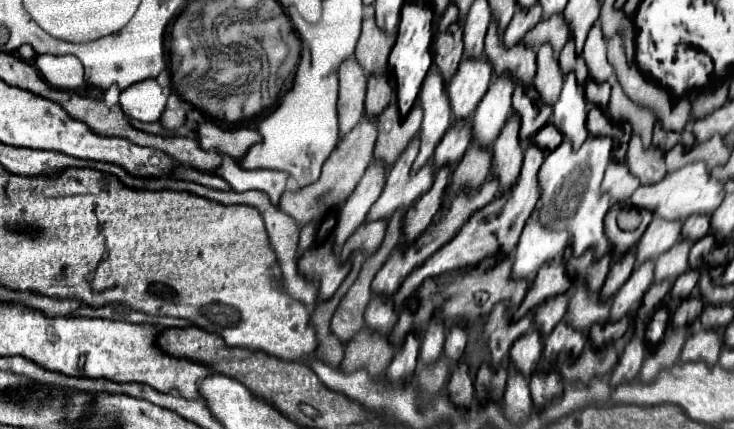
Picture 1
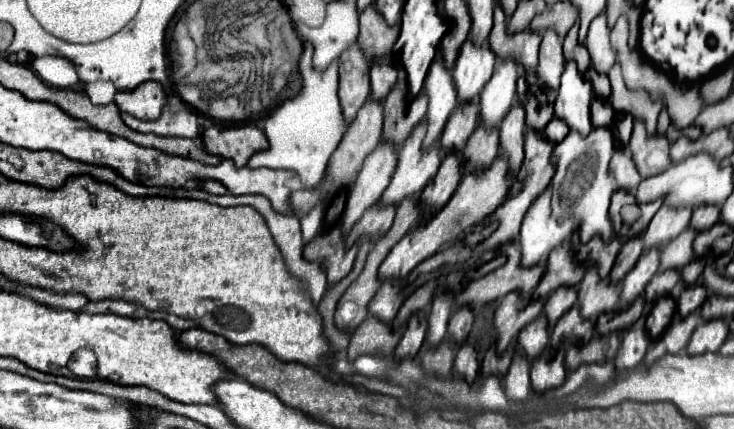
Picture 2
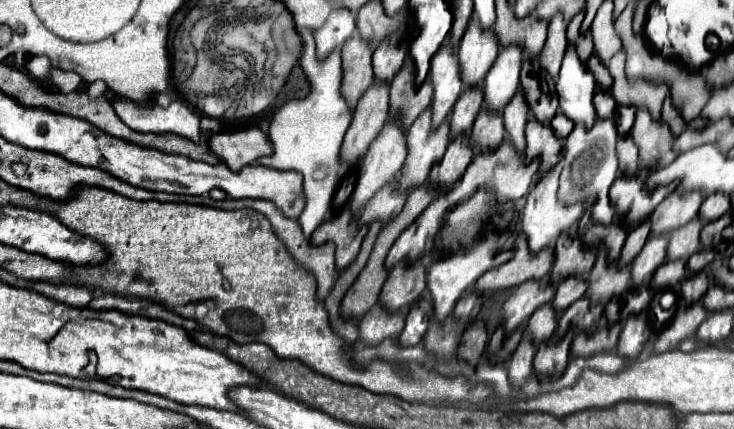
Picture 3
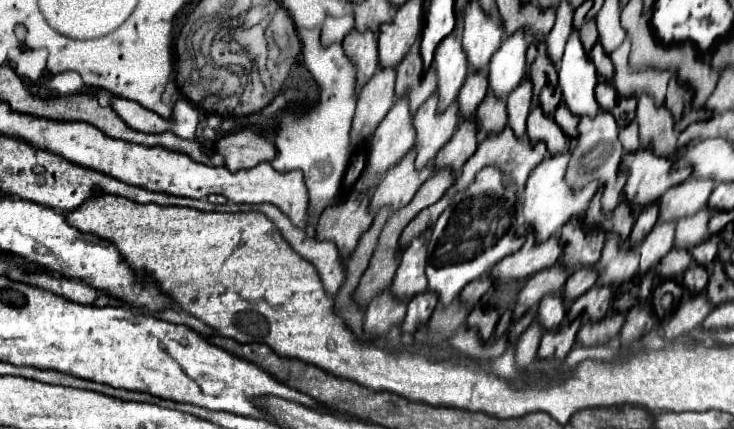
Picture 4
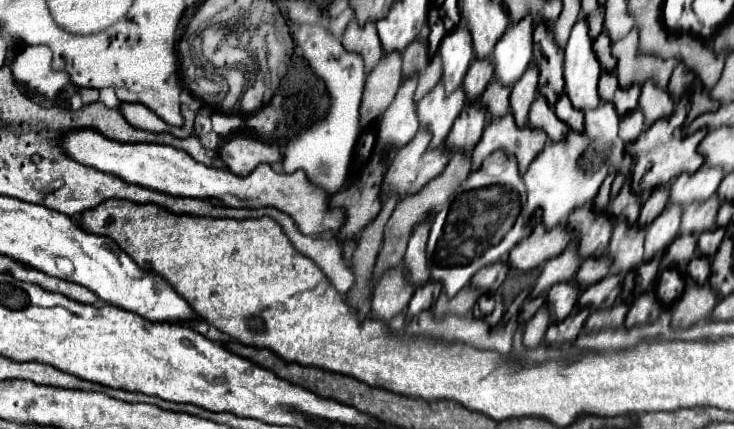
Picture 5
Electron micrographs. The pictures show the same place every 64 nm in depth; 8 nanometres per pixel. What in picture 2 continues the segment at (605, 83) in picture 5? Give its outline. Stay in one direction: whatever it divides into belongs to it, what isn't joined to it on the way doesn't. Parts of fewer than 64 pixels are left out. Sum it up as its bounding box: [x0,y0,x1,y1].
[592,98,614,127]

